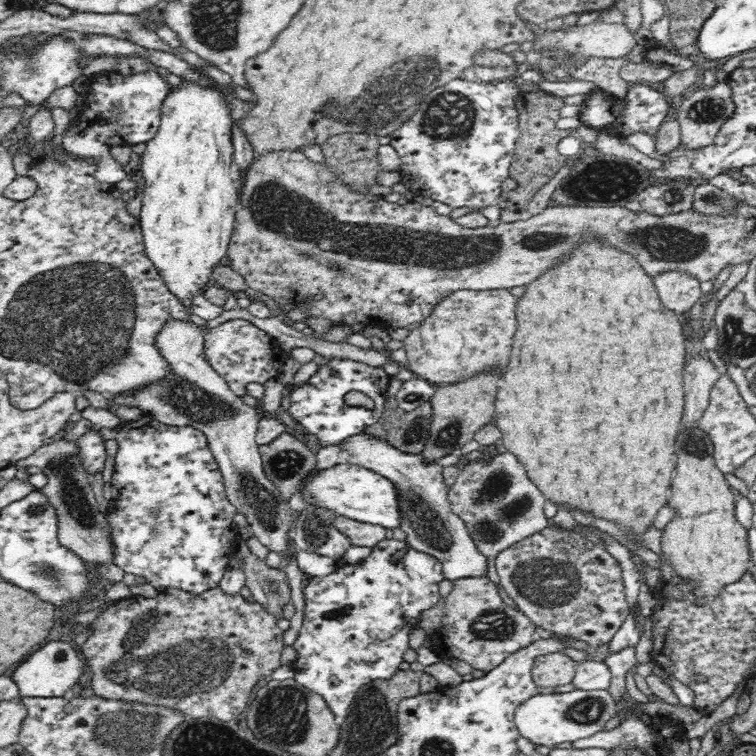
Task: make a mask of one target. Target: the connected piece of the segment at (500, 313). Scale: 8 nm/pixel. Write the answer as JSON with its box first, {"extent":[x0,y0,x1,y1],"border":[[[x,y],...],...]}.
{"extent":[402,289,518,385],"border":[[[509,289],[457,290],[433,304],[430,314],[402,341],[408,370],[433,385],[453,383],[476,371],[498,369],[503,374],[516,332],[518,297]]]}

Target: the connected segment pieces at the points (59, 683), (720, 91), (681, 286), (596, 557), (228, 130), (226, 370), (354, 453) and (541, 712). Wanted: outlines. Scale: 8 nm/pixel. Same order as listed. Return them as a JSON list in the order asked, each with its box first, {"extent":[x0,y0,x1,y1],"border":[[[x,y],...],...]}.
[{"extent":[10,641,85,698],"border":[[[56,641],[49,642],[37,652],[27,656],[23,664],[16,666],[14,672],[10,674],[10,679],[18,687],[19,696],[42,698],[66,696],[66,690],[78,683],[83,673],[82,666],[85,662],[82,663],[76,653],[72,643]]]},{"extent":[671,82,734,151],"border":[[[720,82],[712,88],[696,87],[689,94],[678,99],[675,103],[676,111],[671,115],[680,126],[681,144],[686,151],[703,150],[713,143],[722,124],[734,110],[731,99],[731,88],[727,82]]]},{"extent":[652,271,703,314],"border":[[[678,271],[660,274],[652,280],[662,306],[666,310],[672,310],[674,314],[686,312],[703,294],[700,291],[700,282]]]},{"extent":[495,526,629,647],"border":[[[548,526],[499,552],[495,567],[504,592],[535,629],[599,647],[611,642],[629,616],[621,566],[580,533]]]},{"extent":[137,79,240,298],"border":[[[181,79],[181,84],[178,87],[170,87],[168,94],[165,96],[161,106],[160,124],[158,132],[152,140],[146,142],[146,150],[141,155],[141,170],[143,178],[146,180],[144,195],[142,198],[141,213],[137,218],[141,227],[142,236],[144,239],[144,247],[146,247],[147,256],[156,268],[160,269],[162,278],[166,281],[166,286],[170,289],[176,298],[193,298],[196,294],[201,294],[210,285],[210,273],[218,266],[218,261],[227,255],[227,246],[231,237],[232,222],[235,220],[237,213],[237,205],[240,203],[238,198],[238,186],[236,184],[235,169],[232,162],[234,157],[234,148],[232,143],[233,136],[233,118],[232,118],[232,103],[228,101],[226,93],[214,85],[214,83],[202,83],[202,81],[194,81],[193,79]]]},{"extent":[204,320,286,397],"border":[[[230,320],[205,330],[204,346],[206,359],[214,370],[228,383],[230,390],[238,397],[244,396],[246,384],[265,383],[278,378],[286,360],[286,351],[262,329],[248,320]]]},{"extent":[335,431,487,580],"border":[[[366,431],[353,434],[335,445],[346,452],[348,463],[377,472],[394,485],[399,506],[397,527],[406,534],[403,540],[406,548],[424,552],[439,560],[446,580],[486,575],[487,557],[478,552],[465,522],[452,512],[440,464],[424,459],[421,453],[401,451],[392,443]]]},{"extent":[513,690,617,749],"border":[[[580,690],[571,692],[539,694],[523,700],[513,714],[515,727],[521,737],[535,744],[554,749],[564,742],[574,743],[580,738],[588,738],[602,732],[605,722],[611,720],[617,705],[605,690]]]}]

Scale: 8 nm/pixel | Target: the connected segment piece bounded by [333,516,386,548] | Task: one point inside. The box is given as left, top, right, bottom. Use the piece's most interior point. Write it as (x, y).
(361, 534)

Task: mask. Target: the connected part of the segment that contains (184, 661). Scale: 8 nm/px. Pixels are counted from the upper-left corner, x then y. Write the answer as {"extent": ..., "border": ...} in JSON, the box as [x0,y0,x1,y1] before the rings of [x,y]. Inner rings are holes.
{"extent":[80,587,284,722],"border":[[[219,587],[210,588],[202,592],[201,595],[192,596],[177,588],[159,591],[156,599],[148,600],[144,597],[130,595],[122,600],[114,601],[106,608],[100,610],[100,614],[94,618],[94,622],[88,624],[88,636],[86,642],[82,644],[80,652],[90,668],[90,688],[96,696],[106,699],[125,700],[128,702],[144,701],[156,705],[166,705],[166,707],[176,707],[186,716],[192,718],[214,717],[224,722],[234,720],[238,714],[242,714],[248,706],[250,700],[254,700],[254,688],[262,688],[266,680],[270,680],[272,673],[281,667],[282,638],[284,632],[277,626],[277,621],[252,601],[245,601],[240,594],[228,596]]]}

